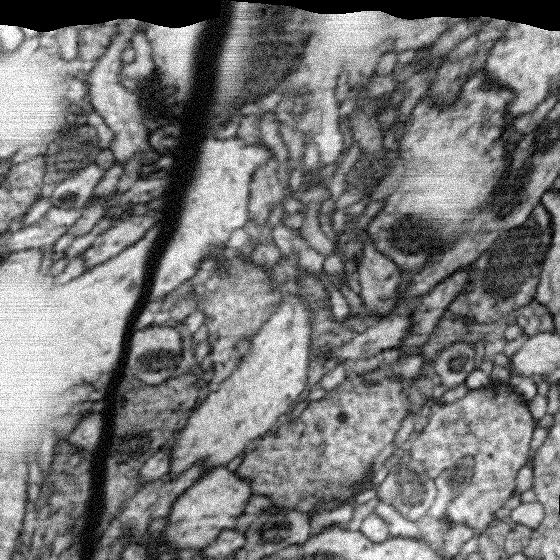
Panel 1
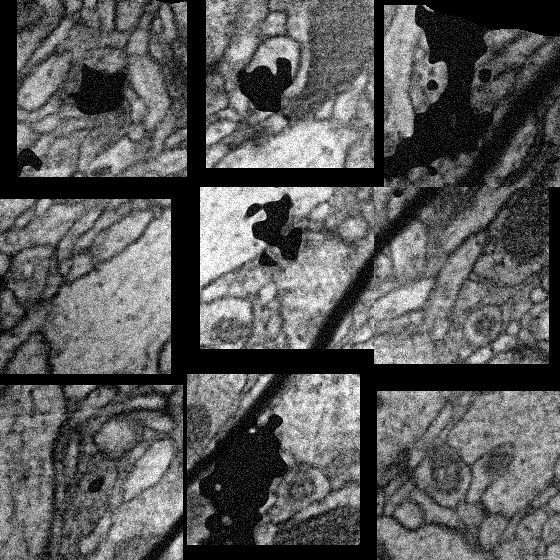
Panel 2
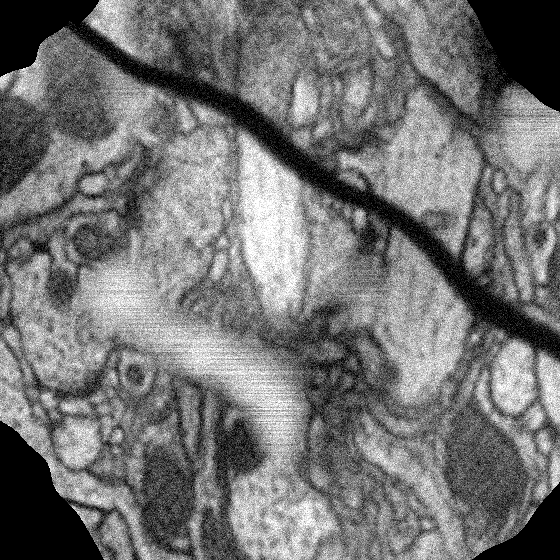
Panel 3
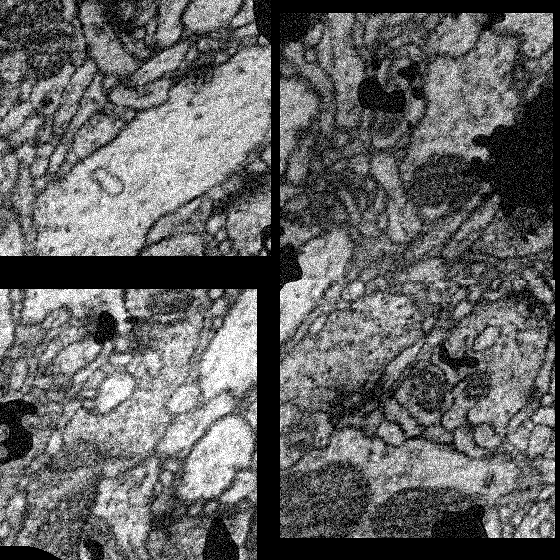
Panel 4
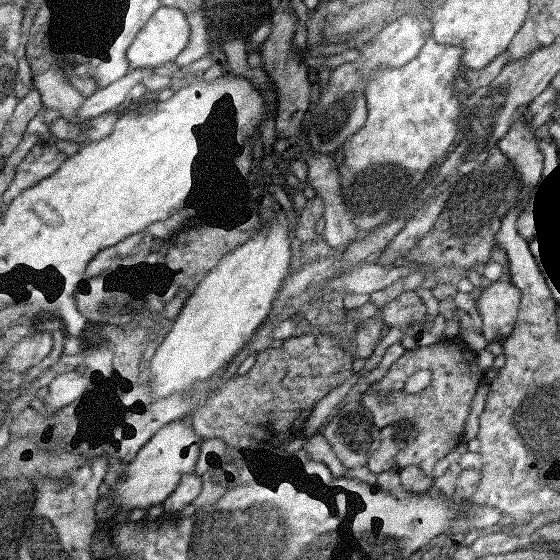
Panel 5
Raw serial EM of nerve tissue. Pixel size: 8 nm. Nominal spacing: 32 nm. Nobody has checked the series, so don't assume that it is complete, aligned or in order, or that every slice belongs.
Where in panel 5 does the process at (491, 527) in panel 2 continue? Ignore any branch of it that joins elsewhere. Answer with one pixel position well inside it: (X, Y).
(413, 480)

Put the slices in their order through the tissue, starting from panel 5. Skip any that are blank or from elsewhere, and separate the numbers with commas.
5, 4, 3, 1, 2

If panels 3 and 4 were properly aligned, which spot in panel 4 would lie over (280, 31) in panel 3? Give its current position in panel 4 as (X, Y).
(84, 459)

